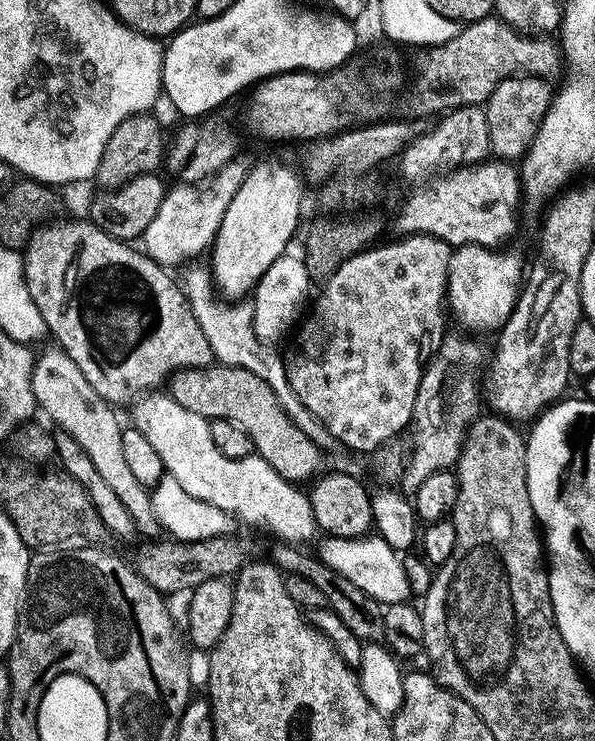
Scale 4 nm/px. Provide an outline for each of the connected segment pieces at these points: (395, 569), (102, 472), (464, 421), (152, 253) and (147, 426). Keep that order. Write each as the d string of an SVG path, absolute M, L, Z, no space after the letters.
M378 534L362 536L358 540L328 538L318 551L319 559L330 566L342 578L350 578L358 590L370 594L380 604L403 604L413 595L410 582L406 582L404 561Z
M51 347L41 356L39 353L32 365L32 385L39 411L45 412L60 427L59 431L63 435L74 438L74 442L82 446L94 470L98 470L99 476L122 501L122 506L126 506L130 518L136 524L137 533L141 537L144 535L144 538L159 537L162 527L155 517L152 493L142 482L138 482L138 478L134 478L134 473L130 471L125 461L122 450L124 428L116 417L117 409L107 400L103 400L98 390L90 386L90 382L86 382L86 374L78 370L76 363L60 347Z
M445 335L424 366L422 382L418 382L418 398L414 398L410 455L399 483L405 493L415 493L430 475L449 471L459 462L468 428L481 415L482 381L486 375L484 348L476 341L479 339L464 336Z
M238 156L229 161L200 187L193 183L181 183L165 191L162 205L140 239L143 251L156 264L175 268L180 263L183 265L186 261L199 257L196 255L202 251L205 253L211 247L234 194L248 176L250 164L242 158Z
M154 390L133 403L131 425L149 439L162 457L165 471L190 496L220 508L233 519L260 526L279 541L294 545L317 535L311 499L297 485L282 478L265 459L250 455L231 459L218 450L210 428L211 421L178 405L172 396Z

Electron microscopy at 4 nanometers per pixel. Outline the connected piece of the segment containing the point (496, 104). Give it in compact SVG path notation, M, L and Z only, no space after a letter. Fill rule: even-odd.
M512 76L496 87L482 105L489 126L489 150L495 159L516 162L527 154L553 95L553 85L540 76Z

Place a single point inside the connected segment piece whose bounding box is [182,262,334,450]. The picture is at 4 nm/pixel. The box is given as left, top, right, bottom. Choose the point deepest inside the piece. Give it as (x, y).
(228, 327)

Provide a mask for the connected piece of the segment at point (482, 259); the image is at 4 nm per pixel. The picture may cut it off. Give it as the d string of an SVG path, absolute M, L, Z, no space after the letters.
M461 244L459 247L455 249L452 253L452 257L450 258L450 270L448 271L448 295L446 297L447 307L450 309L450 316L457 320L458 323L461 324L464 329L472 334L480 334L476 332L492 332L495 333L497 330L504 327L504 323L508 321L508 316L514 310L514 306L516 305L516 298L520 295L520 290L522 287L522 273L525 271L526 264L520 261L520 256L516 252L504 252L508 250L497 250L494 248L483 248L482 246L478 246L477 244Z

